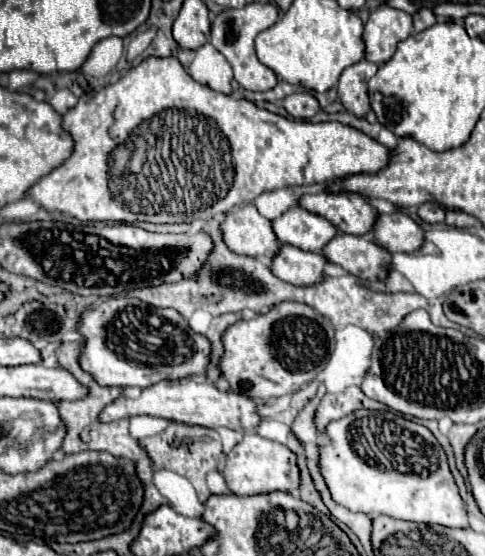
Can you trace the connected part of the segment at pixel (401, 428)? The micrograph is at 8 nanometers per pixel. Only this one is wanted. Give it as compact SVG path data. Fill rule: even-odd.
M360 410L360 418L358 418L358 414L348 414L342 420L332 422L326 430L328 436L332 438L332 444L320 448L320 470L322 470L322 476L324 476L324 480L332 492L332 498L352 512L386 514L392 518L410 520L410 522L418 522L418 524L430 524L430 526L440 524L446 528L468 528L468 514L466 514L464 500L460 498L458 486L456 486L454 476L450 472L446 452L440 446L440 442L434 438L434 434L426 426L410 422L394 410L382 410L382 412ZM360 418L374 418L374 420L378 420L376 426L386 426L386 430L388 430L386 432L386 444L380 444L380 448L372 448L370 458L360 456L352 448L350 438L348 438L350 426Z

